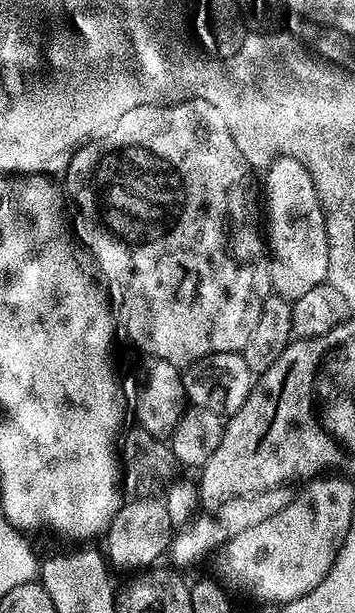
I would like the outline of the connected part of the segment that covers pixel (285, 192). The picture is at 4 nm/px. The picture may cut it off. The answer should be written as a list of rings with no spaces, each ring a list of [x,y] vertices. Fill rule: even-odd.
[[[282,154],[267,166],[263,174],[262,206],[266,211],[266,242],[270,247],[268,271],[272,277],[272,288],[275,293],[284,298],[295,300],[305,292],[310,292],[310,288],[325,285],[328,276],[330,244],[328,225],[324,219],[324,206],[320,202],[320,193],[316,191],[310,172],[296,158]]]

